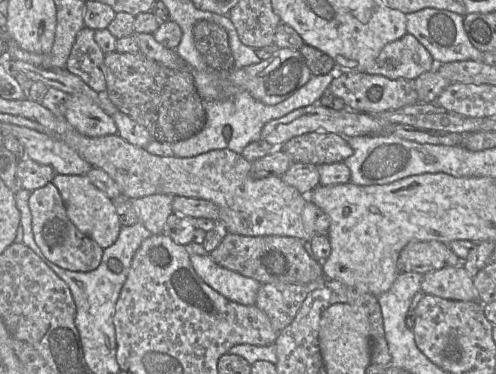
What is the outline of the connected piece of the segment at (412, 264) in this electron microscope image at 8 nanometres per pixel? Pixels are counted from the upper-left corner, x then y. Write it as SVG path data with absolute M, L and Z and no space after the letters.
M410 241L400 252L397 268L399 273L426 274L449 266L458 266L463 261L452 252L448 244L431 241Z

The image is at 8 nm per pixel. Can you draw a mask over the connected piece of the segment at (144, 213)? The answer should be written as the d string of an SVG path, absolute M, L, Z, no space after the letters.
M153 194L130 199L139 222L152 234L165 233L165 224L173 214L172 201L175 196Z

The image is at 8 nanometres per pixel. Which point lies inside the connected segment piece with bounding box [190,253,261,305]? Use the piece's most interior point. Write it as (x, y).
(235, 287)

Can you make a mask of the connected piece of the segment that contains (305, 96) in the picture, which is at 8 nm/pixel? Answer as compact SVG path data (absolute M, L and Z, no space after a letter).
M335 65L334 69L328 74L312 75L310 80L293 95L274 105L260 102L247 91L237 92L219 101L205 101L205 126L194 136L170 144L170 155L176 157L193 157L216 149L229 149L242 154L244 148L249 143L261 139L261 131L266 123L281 118L298 108L318 103L321 96L325 92L328 92L329 85L333 79L342 74Z

